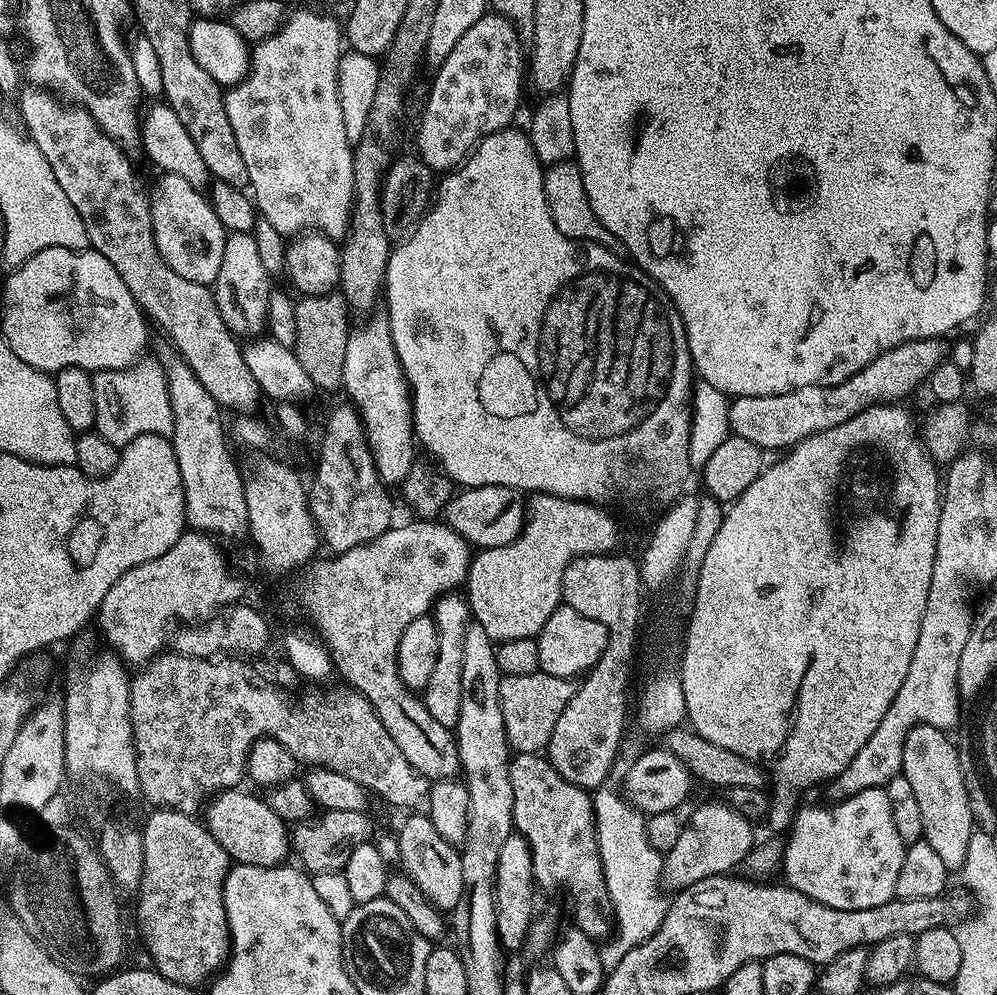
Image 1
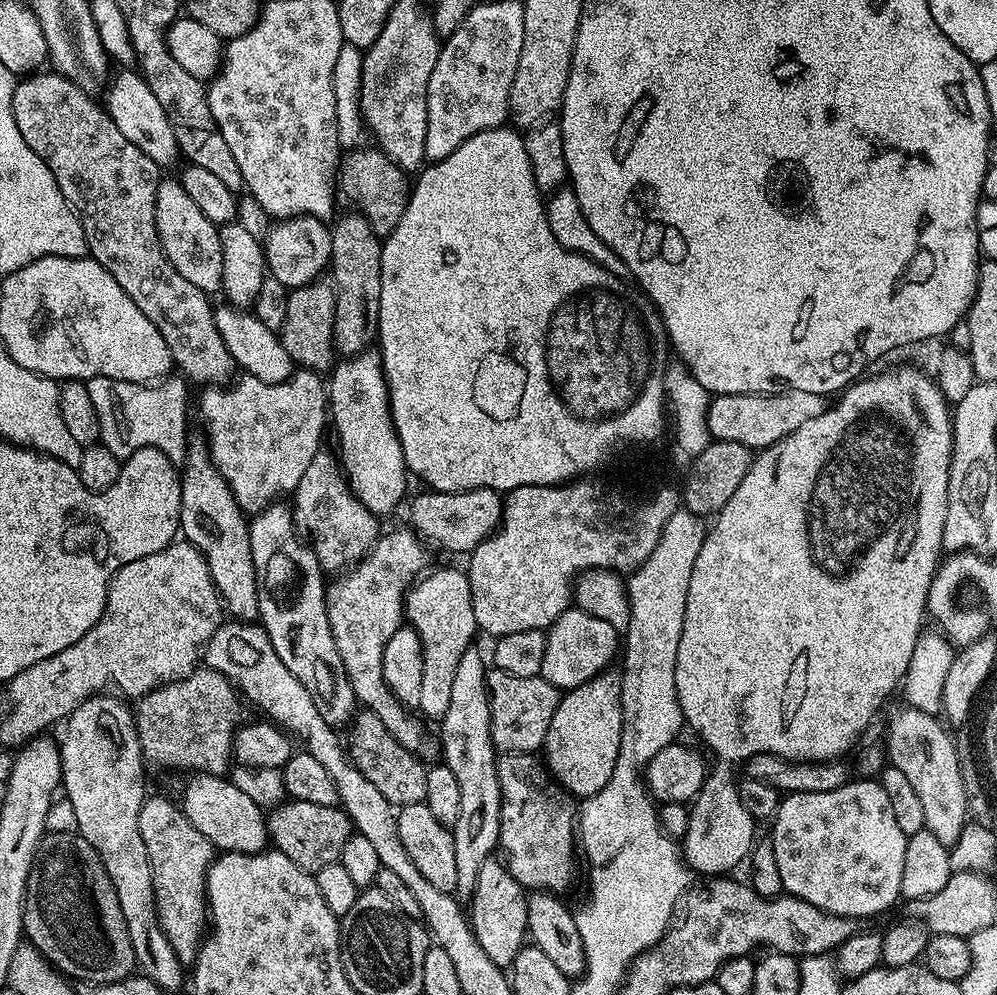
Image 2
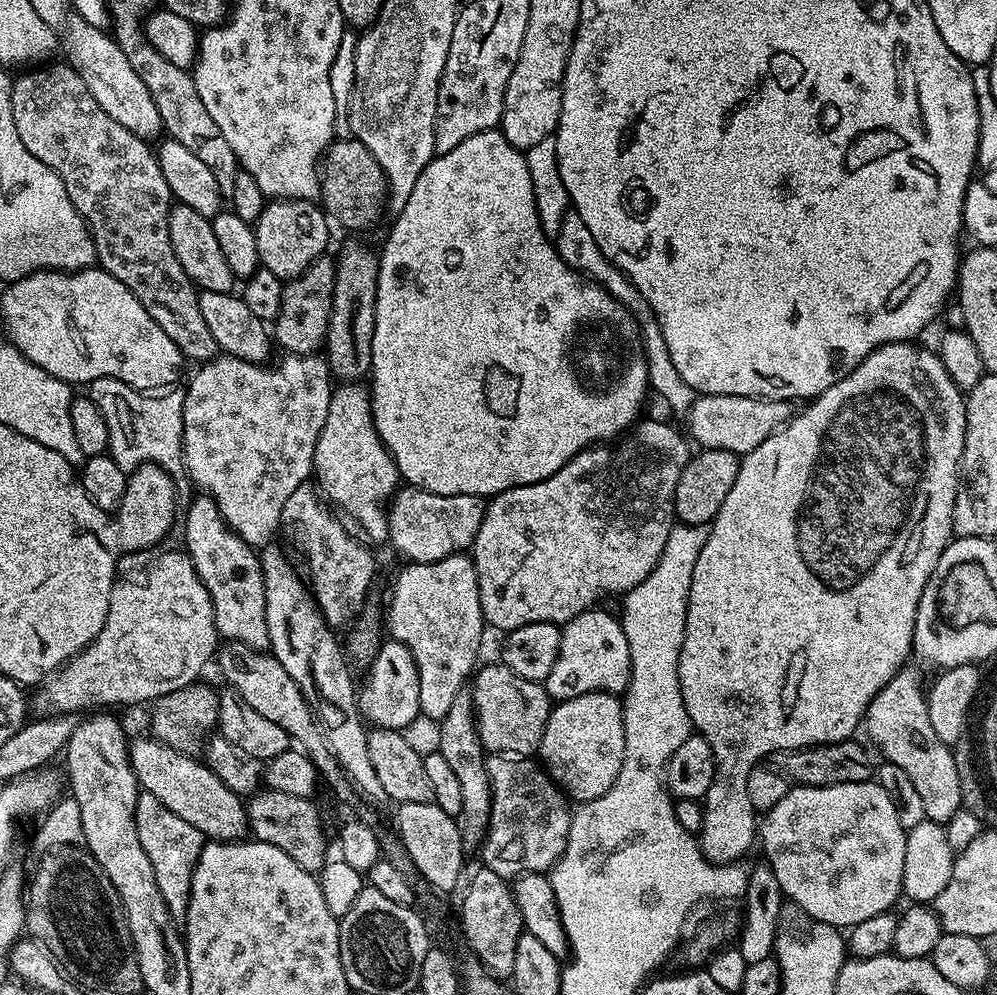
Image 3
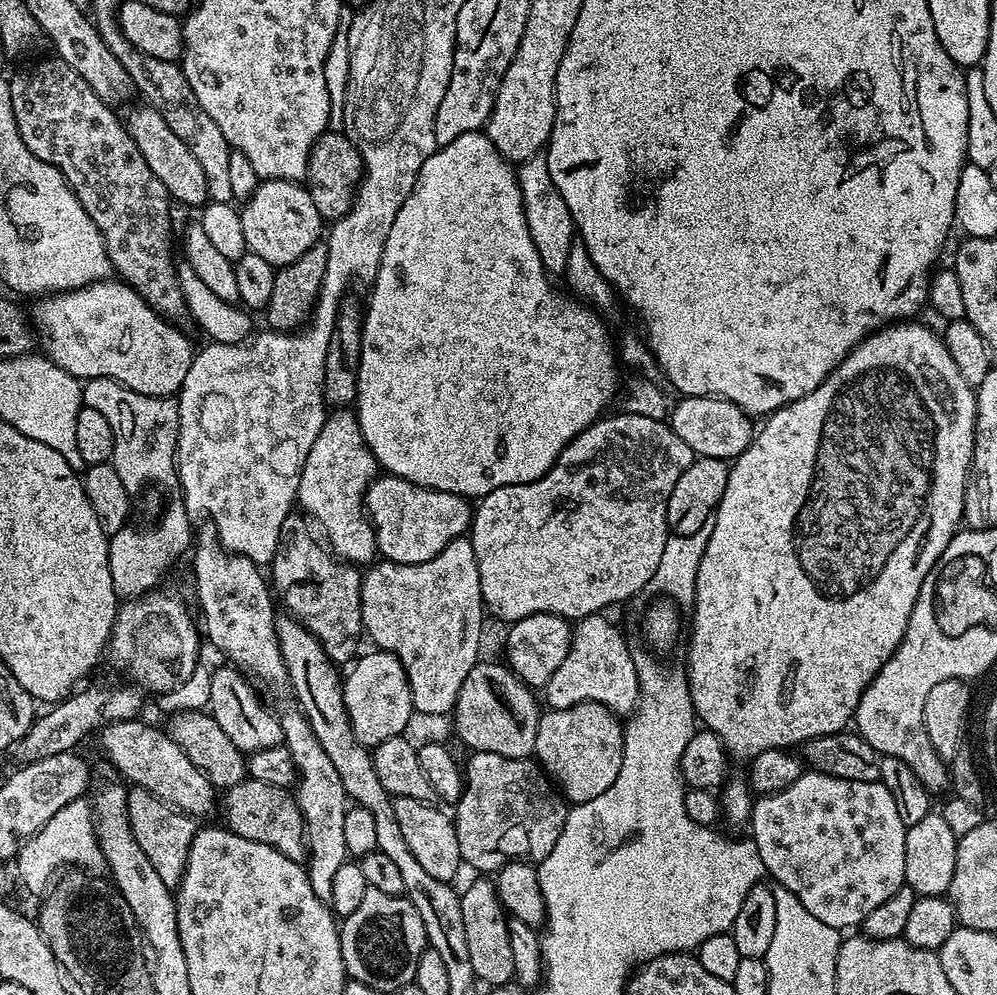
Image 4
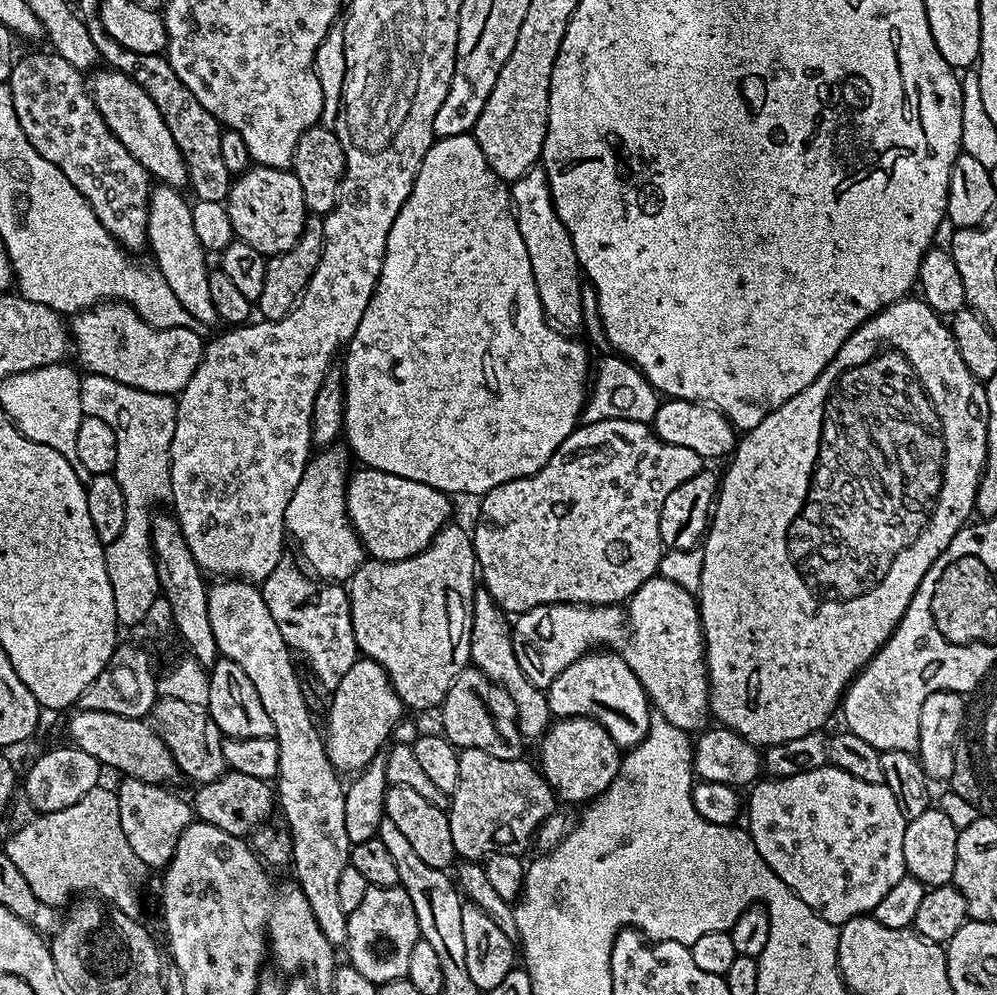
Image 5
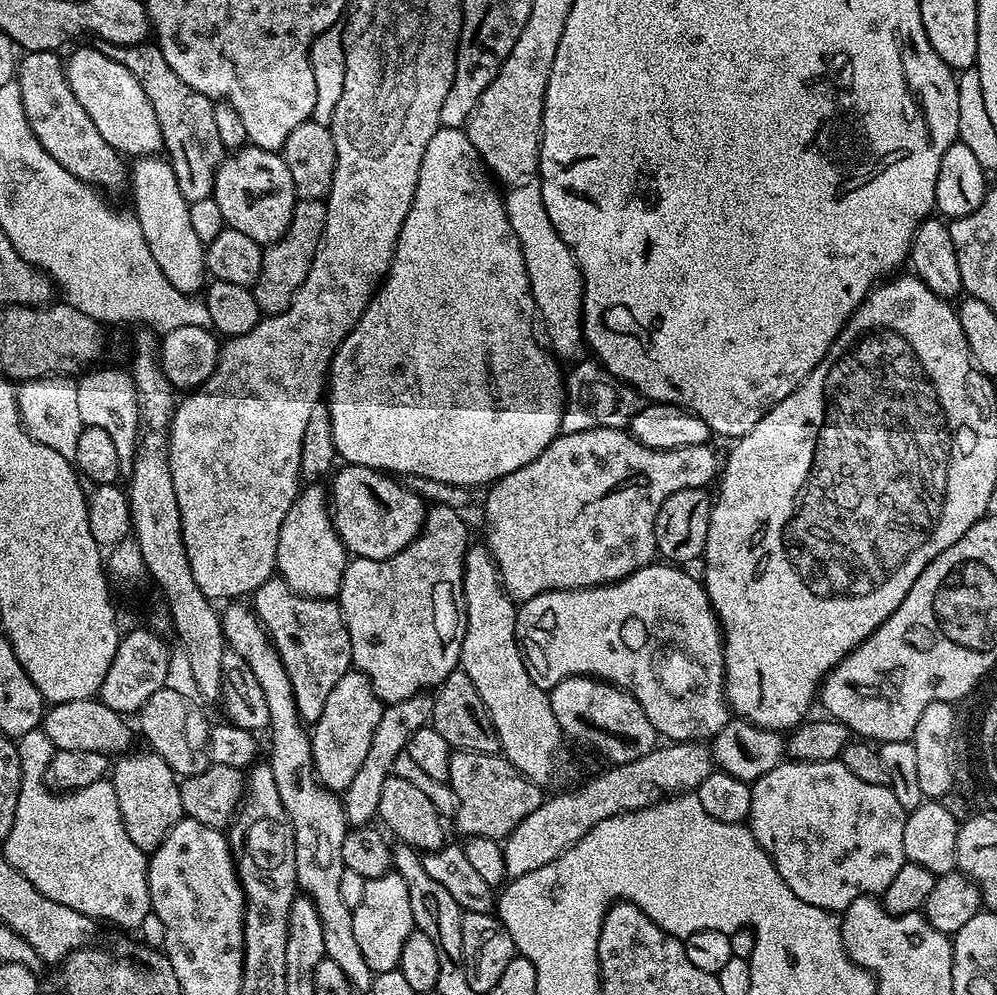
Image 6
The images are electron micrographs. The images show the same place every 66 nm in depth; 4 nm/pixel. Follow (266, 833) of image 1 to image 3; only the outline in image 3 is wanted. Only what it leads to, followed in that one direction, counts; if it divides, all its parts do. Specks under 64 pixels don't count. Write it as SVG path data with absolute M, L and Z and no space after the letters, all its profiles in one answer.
M145 734L141 740L131 741L128 757L141 789L148 792L166 810L174 810L178 818L190 822L207 838L213 840L235 840L237 842L249 835L248 809L245 801L218 774L209 770L207 764L195 755L179 752L166 746L160 740Z

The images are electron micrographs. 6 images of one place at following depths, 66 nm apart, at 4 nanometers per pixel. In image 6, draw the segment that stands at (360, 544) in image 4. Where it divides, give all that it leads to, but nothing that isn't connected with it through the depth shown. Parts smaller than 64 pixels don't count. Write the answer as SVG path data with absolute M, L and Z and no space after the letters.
M312 482L301 487L296 501L290 506L290 510L286 510L286 518L282 518L282 530L278 530L276 572L279 579L286 581L298 594L313 596L319 600L330 600L339 597L342 578L345 570L348 569L349 559L350 553L340 541L336 527L332 524L329 489L320 482Z

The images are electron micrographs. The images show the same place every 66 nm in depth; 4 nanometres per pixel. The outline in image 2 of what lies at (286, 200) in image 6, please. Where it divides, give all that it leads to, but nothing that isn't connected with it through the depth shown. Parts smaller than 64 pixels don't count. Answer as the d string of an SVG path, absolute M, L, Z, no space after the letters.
M316 216L277 219L269 227L262 243L267 271L290 290L306 286L311 280L321 279L332 258L332 228Z

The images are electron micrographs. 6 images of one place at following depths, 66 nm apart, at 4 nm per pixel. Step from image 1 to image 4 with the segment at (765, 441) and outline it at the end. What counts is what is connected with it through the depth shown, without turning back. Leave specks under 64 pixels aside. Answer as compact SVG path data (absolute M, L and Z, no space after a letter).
M685 396L670 408L670 426L697 457L731 462L750 446L754 435L754 420L738 405L720 396Z

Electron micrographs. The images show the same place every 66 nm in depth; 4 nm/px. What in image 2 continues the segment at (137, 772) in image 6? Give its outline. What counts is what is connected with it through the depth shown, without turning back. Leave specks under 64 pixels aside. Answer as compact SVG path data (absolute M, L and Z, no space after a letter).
M149 795L145 799L142 810L138 814L138 830L142 830L142 842L146 842L146 854L150 858L152 871L152 889L156 899L156 922L162 926L174 954L181 964L188 966L195 961L201 943L206 935L206 925L209 923L208 914L208 867L214 859L212 843L194 830L194 826L175 803L172 804L164 796Z

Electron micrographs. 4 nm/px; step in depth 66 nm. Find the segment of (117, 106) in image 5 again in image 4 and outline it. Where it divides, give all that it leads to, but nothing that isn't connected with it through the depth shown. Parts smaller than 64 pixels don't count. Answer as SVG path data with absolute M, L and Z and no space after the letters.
M147 106L141 108L132 108L126 115L126 127L130 138L138 146L142 158L146 158L146 166L154 170L154 175L158 177L158 182L166 186L169 197L180 204L185 204L188 208L199 209L201 206L209 203L208 191L206 190L206 173L198 163L198 158L190 154L190 146L166 126L166 118L158 114L158 110Z

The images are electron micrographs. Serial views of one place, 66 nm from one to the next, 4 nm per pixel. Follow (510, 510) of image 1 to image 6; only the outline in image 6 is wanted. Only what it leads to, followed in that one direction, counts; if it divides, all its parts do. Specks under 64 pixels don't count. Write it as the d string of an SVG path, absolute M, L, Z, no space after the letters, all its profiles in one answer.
M344 464L335 469L330 483L332 524L353 557L385 560L410 546L424 527L426 503L399 479L377 468Z

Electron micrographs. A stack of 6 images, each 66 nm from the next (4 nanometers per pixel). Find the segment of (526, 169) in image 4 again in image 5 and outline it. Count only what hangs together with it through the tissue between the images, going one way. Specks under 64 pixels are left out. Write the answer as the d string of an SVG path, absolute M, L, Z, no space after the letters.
M537 166L526 170L522 178L511 181L510 191L512 210L516 213L522 242L526 242L526 254L530 254L530 270L538 286L538 298L544 307L544 314L557 329L579 329L579 323L583 318L580 263L574 254L574 242L570 242L570 234L554 210L550 182L543 167Z

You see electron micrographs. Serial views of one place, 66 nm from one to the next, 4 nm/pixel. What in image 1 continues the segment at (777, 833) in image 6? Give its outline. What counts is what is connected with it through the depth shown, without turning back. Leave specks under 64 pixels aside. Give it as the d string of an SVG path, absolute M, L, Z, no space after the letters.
M883 788L862 790L844 800L823 802L817 808L801 807L791 821L792 833L783 841L782 857L783 879L789 888L822 902L824 906L835 908L869 908L890 902L896 896L898 870L904 861L905 845L898 838L894 827L894 817L890 811L890 798Z

